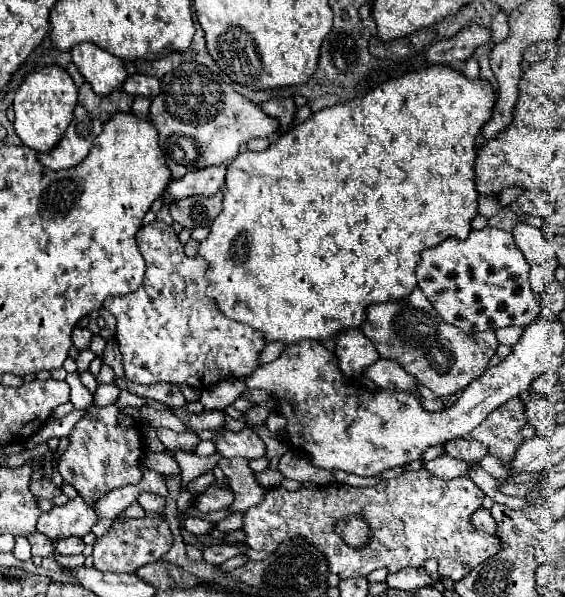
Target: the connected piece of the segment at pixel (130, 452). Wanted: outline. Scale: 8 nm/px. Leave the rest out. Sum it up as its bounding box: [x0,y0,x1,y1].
[58,405,146,505]

